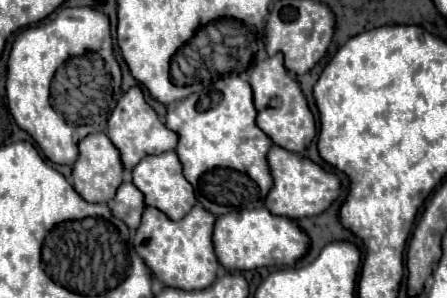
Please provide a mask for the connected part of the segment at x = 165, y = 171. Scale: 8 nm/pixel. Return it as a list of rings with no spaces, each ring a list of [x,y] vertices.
[[[167,151],[161,155],[141,159],[139,165],[133,169],[131,179],[133,179],[133,185],[143,193],[145,205],[157,207],[173,221],[183,219],[191,211],[191,207],[197,203],[195,195],[193,195],[193,187],[187,183],[187,179],[181,173],[181,163],[179,163],[175,151]]]

